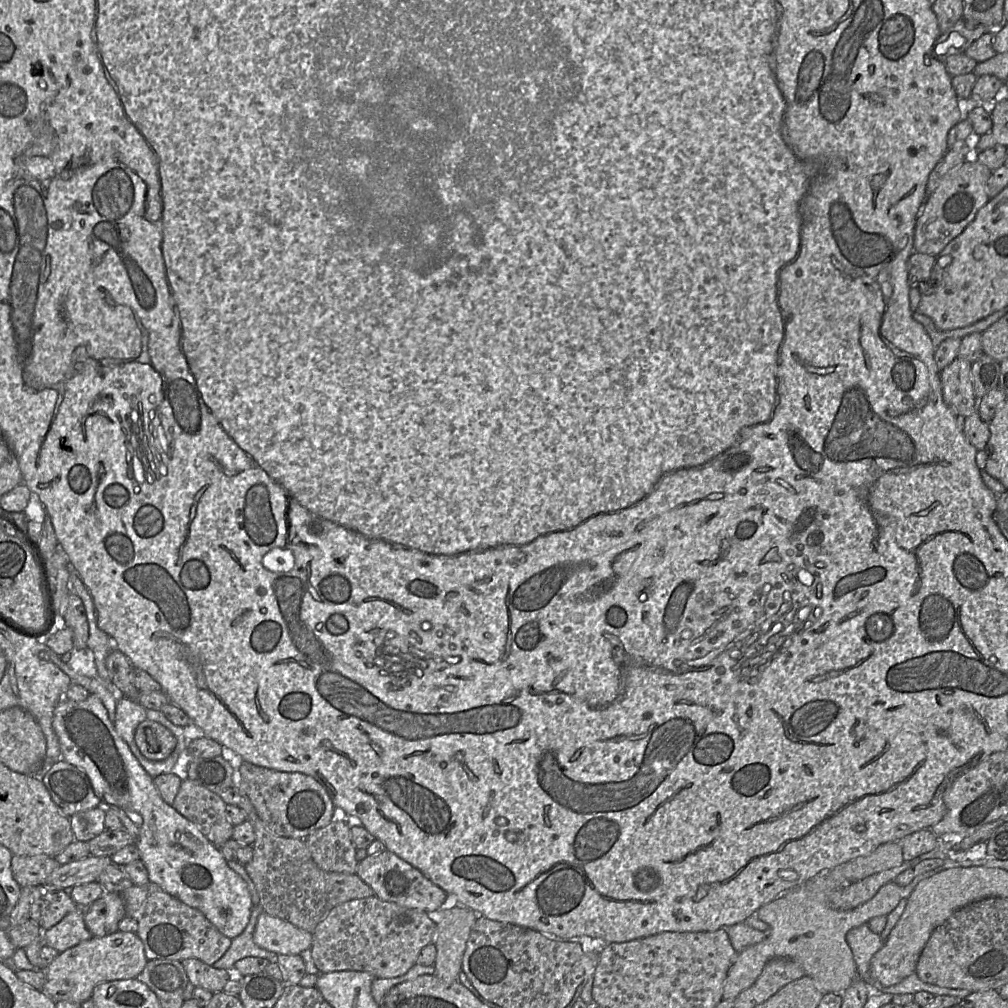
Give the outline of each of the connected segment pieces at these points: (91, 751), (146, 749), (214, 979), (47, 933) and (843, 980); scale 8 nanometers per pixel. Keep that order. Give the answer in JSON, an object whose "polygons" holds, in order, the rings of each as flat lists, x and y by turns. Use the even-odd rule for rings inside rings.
{"polygons":[[[90,693,84,701,63,698,54,709,53,729,59,739,62,759,81,769,106,809,113,810,133,837,151,883,184,904,200,911,222,934,233,939,243,932,253,908,245,881,228,867,219,848,210,843,198,827,168,805,156,789,128,744,117,733,100,698]],[[148,719,137,726,134,739,141,754,152,761,168,758,177,744,177,739,170,730]],[[195,958,185,959,181,963,189,981,195,987,204,988,212,993,223,991,230,973,238,973,235,967,231,970,218,969]],[[80,907,68,913,56,925,43,930,45,944,59,953,92,937,84,922,84,910]],[[888,842,877,847,869,855,857,857,825,871,763,905,757,910,756,915,766,922,770,929,765,940,748,947,749,955,758,951,757,953,765,952,767,957,771,955,774,958,782,958,784,948,801,949,801,955,795,955,791,960,799,963,806,976,812,978,825,993,842,993,859,978,852,950,846,940,848,931,867,924,877,916,887,916,899,904,903,896,903,887,895,882,888,883,881,887,870,900,849,910,833,908,831,893,873,874,898,867,903,862,901,843]]]}

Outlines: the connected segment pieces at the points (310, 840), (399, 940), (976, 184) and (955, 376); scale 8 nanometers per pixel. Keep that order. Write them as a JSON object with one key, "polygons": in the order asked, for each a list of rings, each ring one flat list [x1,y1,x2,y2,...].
{"polygons":[[[331,821,304,840,315,864,324,871,356,874,356,847,348,824]],[[373,895,334,907,313,931,310,952,320,973,363,971,375,978,394,978,417,964,422,948,433,943,436,927,426,912]],[[977,153,967,156,966,161,951,169,924,201,915,225,914,252,937,257,989,201,988,181,991,170,978,161]],[[956,357,940,373,944,402,959,417,966,418,977,411,978,398,975,395,971,376,971,363]]]}

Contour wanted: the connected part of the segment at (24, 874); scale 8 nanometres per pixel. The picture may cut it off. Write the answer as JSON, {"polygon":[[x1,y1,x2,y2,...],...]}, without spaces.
{"polygon":[[13,855,11,860,13,877,22,888,47,883,50,874,59,866,52,856]]}

